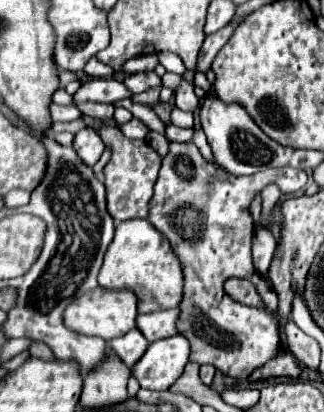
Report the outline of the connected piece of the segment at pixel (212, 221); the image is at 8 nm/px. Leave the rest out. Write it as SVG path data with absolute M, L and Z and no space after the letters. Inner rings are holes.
M192 142L170 144L170 152L162 160L160 176L154 186L148 220L170 240L174 252L178 248L176 254L184 270L184 300L180 304L178 332L192 344L192 362L212 364L232 378L246 380L256 366L262 366L280 350L276 320L270 316L270 312L276 310L274 290L266 282L254 282L266 302L266 310L258 310L226 296L222 282L232 276L252 282L252 278L258 276L250 256L254 226L248 208L254 194L266 184L278 184L284 194L298 192L306 186L306 178L304 170L294 168L272 168L252 176L232 176L206 162Z

